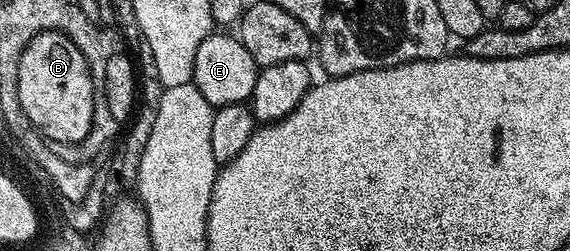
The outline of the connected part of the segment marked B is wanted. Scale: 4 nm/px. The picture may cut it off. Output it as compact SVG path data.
M43 31L27 43L19 59L19 102L27 119L45 138L59 144L78 144L91 131L95 82L87 63L67 35Z

